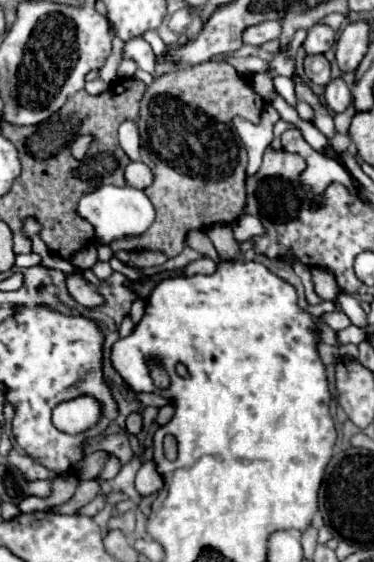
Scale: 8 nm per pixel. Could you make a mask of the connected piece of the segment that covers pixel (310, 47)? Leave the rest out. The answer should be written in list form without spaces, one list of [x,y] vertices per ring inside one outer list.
[[[314,25],[308,29],[308,37],[302,43],[306,53],[326,53],[334,43],[334,31],[328,25]]]

